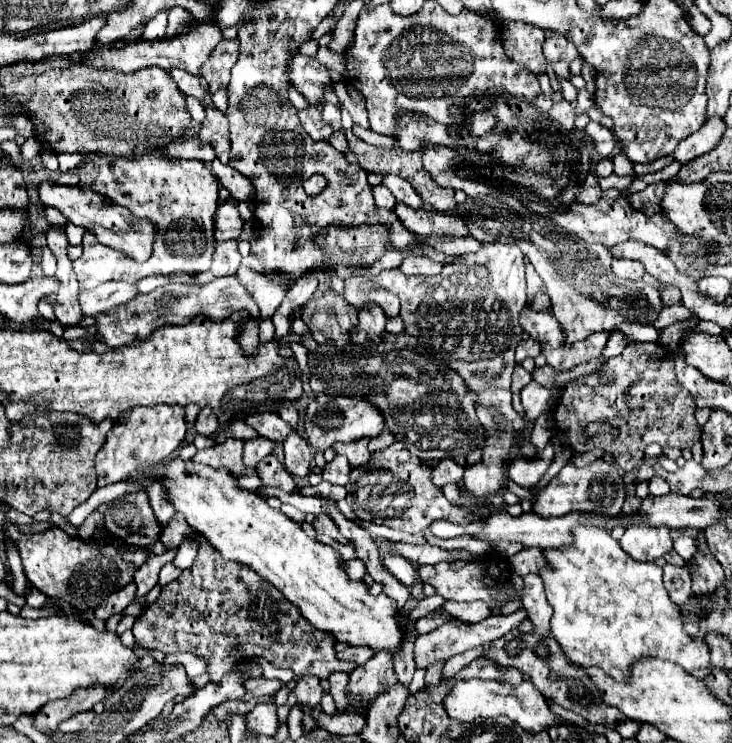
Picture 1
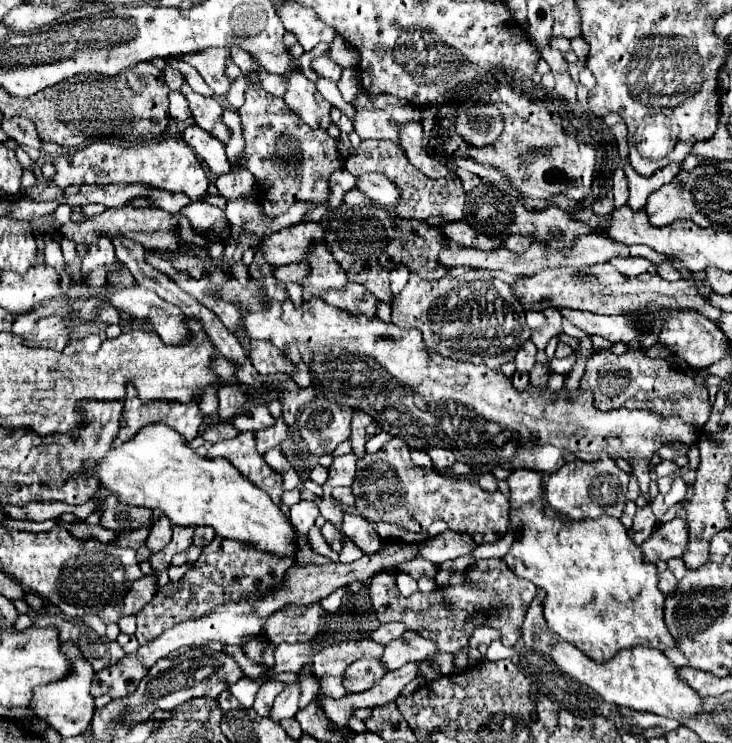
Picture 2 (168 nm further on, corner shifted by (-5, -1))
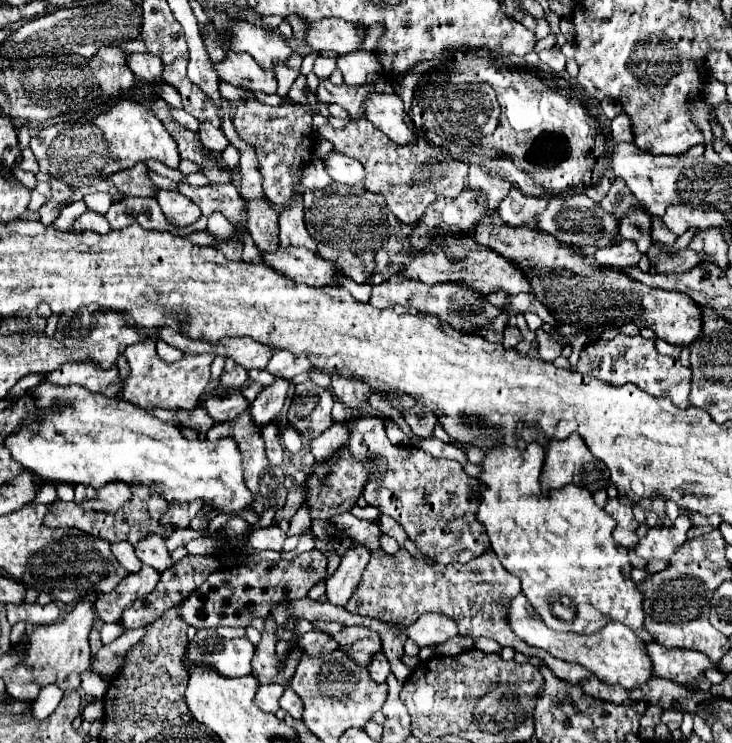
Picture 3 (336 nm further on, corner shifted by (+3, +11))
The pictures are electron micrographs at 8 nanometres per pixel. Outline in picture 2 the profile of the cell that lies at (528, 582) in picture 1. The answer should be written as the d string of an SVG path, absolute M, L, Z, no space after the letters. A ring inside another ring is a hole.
M538 592L538 596L532 600L532 604L526 612L524 646L548 654L570 678L590 686L610 704L632 708L638 712L652 712L652 714L664 716L664 718L674 718L674 720L694 718L702 712L702 698L694 690L686 688L686 684L682 684L682 680L678 680L676 666L658 650L642 648L642 646L622 648L622 652L618 652L608 662L596 664L594 660L584 656L572 644L558 642L558 636L554 632L550 632L546 626L546 620L542 620L542 592Z

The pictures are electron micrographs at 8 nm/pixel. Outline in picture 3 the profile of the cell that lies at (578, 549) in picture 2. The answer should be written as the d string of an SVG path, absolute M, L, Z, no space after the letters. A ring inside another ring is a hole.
M536 442L528 444L526 450L518 450L506 444L486 450L482 474L478 476L478 480L486 484L486 490L480 492L482 504L478 508L478 520L486 526L490 548L500 558L502 566L520 578L522 592L528 596L530 604L548 628L574 634L594 634L608 622L622 622L632 630L644 628L642 592L638 592L630 576L634 566L630 564L628 548L620 546L612 538L616 520L604 508L596 506L592 494L586 488L568 484L550 491L550 496L542 494L540 470L544 464L544 454L544 446Z

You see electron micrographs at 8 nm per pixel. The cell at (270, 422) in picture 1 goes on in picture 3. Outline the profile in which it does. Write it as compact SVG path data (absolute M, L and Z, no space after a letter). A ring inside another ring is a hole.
M236 392L230 396L210 396L202 406L210 412L214 422L226 422L234 420L234 416L248 410L250 402L242 396L242 392Z

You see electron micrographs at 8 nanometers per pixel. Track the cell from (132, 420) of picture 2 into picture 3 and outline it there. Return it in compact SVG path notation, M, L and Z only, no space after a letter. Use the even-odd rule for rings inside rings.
M150 336L148 340L144 342L138 342L138 344L132 344L124 350L124 356L126 356L126 362L128 362L128 376L124 380L124 390L122 390L122 398L128 400L128 402L134 402L134 404L140 404L140 408L146 408L146 410L152 410L152 408L164 408L164 410L194 410L208 380L210 380L210 364L214 360L212 354L186 354L182 360L174 362L174 364L166 364L158 358L156 354L156 336Z

